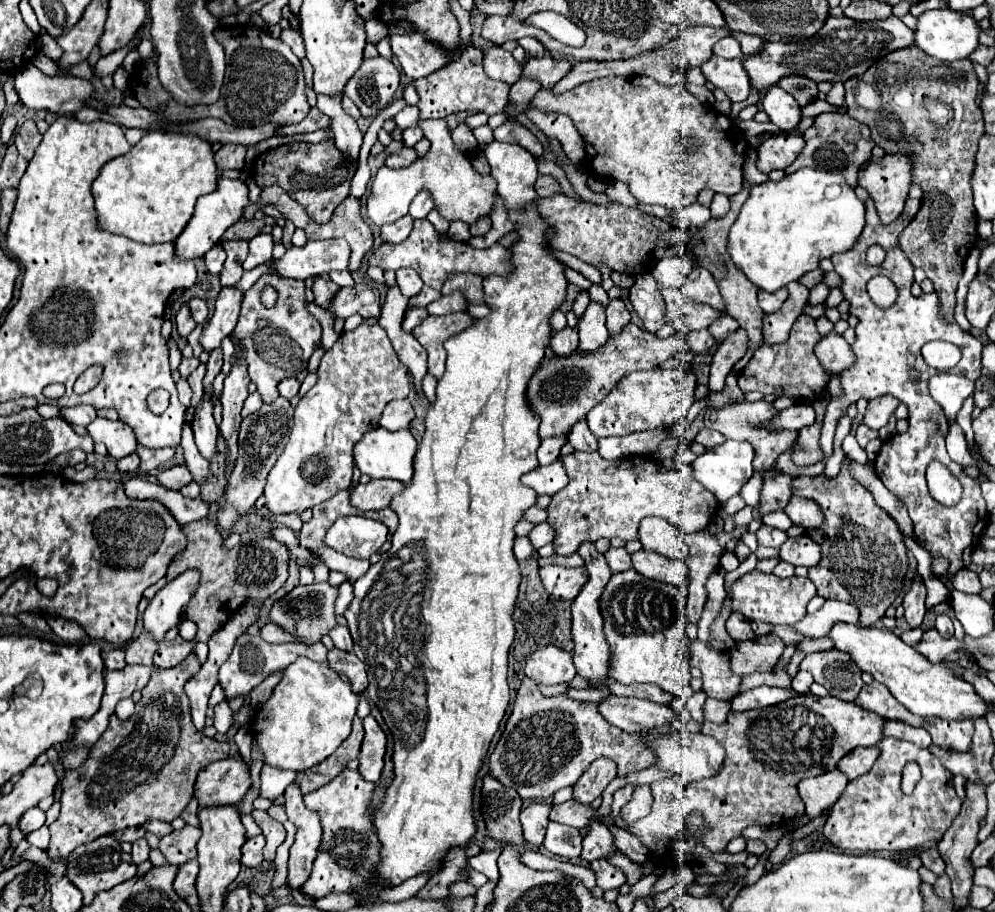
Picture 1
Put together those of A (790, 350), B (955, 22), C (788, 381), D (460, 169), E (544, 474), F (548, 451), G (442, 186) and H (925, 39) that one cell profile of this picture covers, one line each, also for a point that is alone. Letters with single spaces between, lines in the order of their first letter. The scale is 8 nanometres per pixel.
A C
B H
D G
E
F

